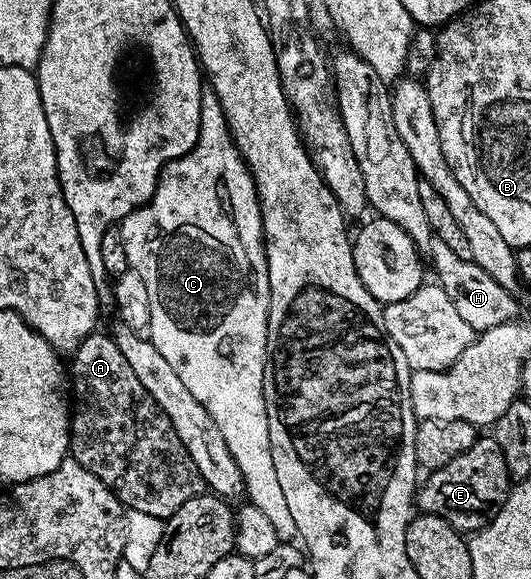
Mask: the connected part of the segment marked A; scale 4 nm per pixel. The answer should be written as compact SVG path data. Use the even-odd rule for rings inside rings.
M96 330L79 348L72 353L74 365L69 365L68 372L72 377L72 415L70 418L70 451L69 455L84 470L96 474L104 482L107 493L112 494L123 504L123 509L140 514L152 514L169 518L188 502L188 498L199 495L203 487L184 442L172 430L168 414L156 406L156 398L144 390L144 385L136 379L132 366L120 354L113 335Z

